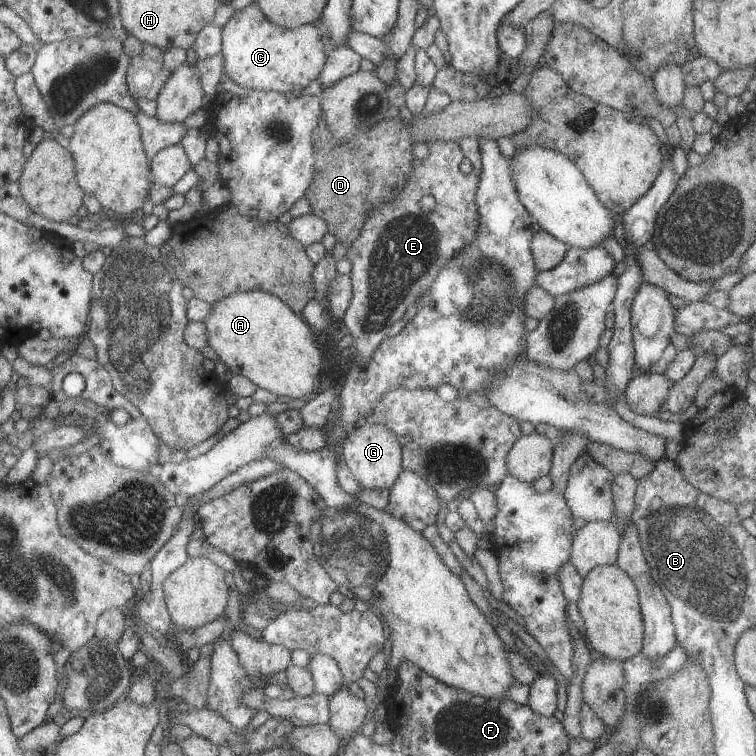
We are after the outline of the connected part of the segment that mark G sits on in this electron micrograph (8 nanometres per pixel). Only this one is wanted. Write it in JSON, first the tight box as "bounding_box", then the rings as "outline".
{"bounding_box":[343,421,404,489],"outline":[[[364,421],[349,430],[343,442],[343,460],[349,465],[362,487],[368,489],[392,489],[404,471],[404,448],[396,432],[384,424]]]}

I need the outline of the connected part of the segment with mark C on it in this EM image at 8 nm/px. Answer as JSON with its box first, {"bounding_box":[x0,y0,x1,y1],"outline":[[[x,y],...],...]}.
{"bounding_box":[223,1,328,93],"outline":[[[257,1],[251,3],[247,8],[234,11],[232,17],[223,26],[223,59],[225,72],[241,86],[262,91],[277,91],[289,93],[302,91],[307,86],[320,78],[327,64],[328,56],[325,54],[325,46],[321,40],[322,32],[315,24],[309,23],[296,29],[289,29],[276,25],[268,19]]]}

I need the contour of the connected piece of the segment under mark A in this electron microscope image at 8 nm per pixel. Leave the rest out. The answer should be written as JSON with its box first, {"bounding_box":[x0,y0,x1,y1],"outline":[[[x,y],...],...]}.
{"bounding_box":[205,289,323,400],"outline":[[[253,289],[219,299],[212,305],[212,314],[205,324],[209,331],[209,346],[222,358],[224,364],[235,375],[246,376],[259,388],[275,393],[280,400],[317,396],[323,374],[323,354],[315,342],[319,332],[292,310],[281,297],[261,289]]]}

